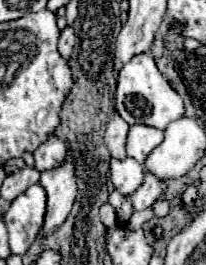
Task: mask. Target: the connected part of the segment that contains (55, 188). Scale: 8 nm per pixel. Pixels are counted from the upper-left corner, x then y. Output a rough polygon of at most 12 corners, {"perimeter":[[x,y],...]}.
{"perimeter":[[71,158],[43,172],[47,212],[39,236],[65,222],[77,196]]}

